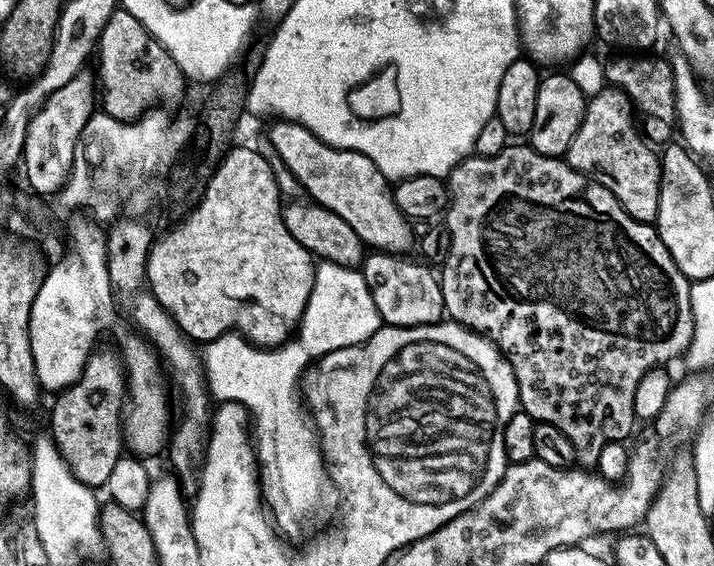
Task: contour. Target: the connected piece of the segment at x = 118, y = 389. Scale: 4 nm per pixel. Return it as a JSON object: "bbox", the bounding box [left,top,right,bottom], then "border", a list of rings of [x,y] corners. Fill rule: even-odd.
{"bbox":[50,348,126,490],"border":[[[102,348],[93,351],[78,379],[53,399],[56,401],[52,404],[50,429],[50,435],[60,447],[61,454],[68,459],[68,465],[78,479],[93,490],[103,489],[107,485],[114,471],[114,462],[118,462],[126,444],[122,431],[126,369],[119,351]]]}

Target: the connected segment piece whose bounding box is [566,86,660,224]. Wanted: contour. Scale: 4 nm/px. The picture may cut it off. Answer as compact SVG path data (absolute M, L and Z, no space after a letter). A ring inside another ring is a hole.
M606 86L585 103L584 117L566 153L568 165L597 180L634 218L652 224L658 214L660 156L644 141L632 117L634 105L622 89Z

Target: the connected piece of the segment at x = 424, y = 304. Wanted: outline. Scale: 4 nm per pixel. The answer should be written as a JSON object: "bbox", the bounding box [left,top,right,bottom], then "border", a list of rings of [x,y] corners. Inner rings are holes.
{"bbox":[364,250,445,326],"border":[[[372,250],[364,257],[364,281],[370,290],[370,298],[374,298],[374,306],[378,306],[378,314],[384,324],[422,326],[439,324],[445,319],[439,275],[427,263],[419,259],[411,260],[412,258],[408,254],[385,250]]]}

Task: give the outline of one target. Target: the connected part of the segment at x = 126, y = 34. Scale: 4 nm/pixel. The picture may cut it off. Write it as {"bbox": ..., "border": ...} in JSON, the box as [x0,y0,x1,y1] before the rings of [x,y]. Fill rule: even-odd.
{"bbox":[94,10,184,120],"border":[[[117,10],[102,30],[94,53],[98,77],[98,104],[107,116],[119,120],[137,120],[157,106],[172,106],[184,92],[184,71],[166,54],[166,50],[134,18],[134,14]]]}

